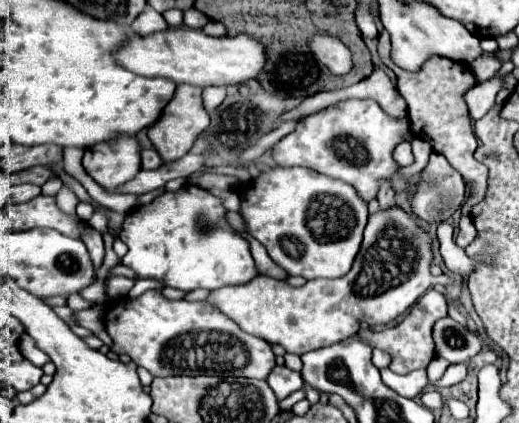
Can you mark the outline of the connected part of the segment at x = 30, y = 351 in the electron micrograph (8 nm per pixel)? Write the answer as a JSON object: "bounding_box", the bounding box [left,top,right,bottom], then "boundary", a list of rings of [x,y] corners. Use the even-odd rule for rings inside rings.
{"bounding_box":[19,334,49,366],"boundary":[[[23,334],[21,338],[19,338],[19,348],[21,348],[21,354],[23,354],[23,358],[27,358],[29,362],[33,362],[35,366],[43,366],[45,362],[49,362],[49,356],[45,356],[37,346],[35,346],[35,342],[33,342],[33,338],[29,336],[29,334]]]}

